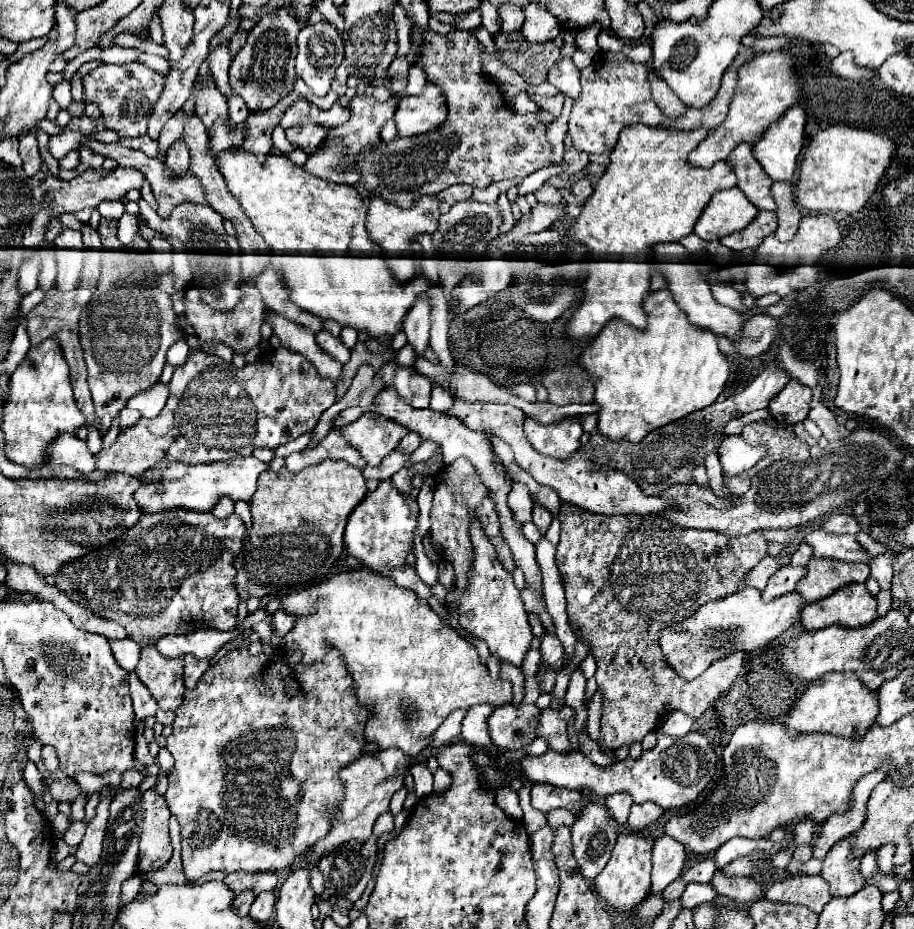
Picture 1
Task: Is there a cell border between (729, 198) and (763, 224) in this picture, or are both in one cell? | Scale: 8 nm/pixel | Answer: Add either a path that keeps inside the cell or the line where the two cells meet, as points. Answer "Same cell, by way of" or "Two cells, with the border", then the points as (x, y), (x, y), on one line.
Two cells, with the border (720, 240), (750, 225), (756, 218), (756, 215), (758, 215), (759, 210)

